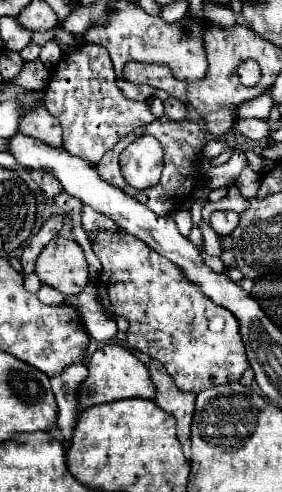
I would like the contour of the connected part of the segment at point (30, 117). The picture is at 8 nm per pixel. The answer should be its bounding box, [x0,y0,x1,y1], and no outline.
[19,104,61,146]

